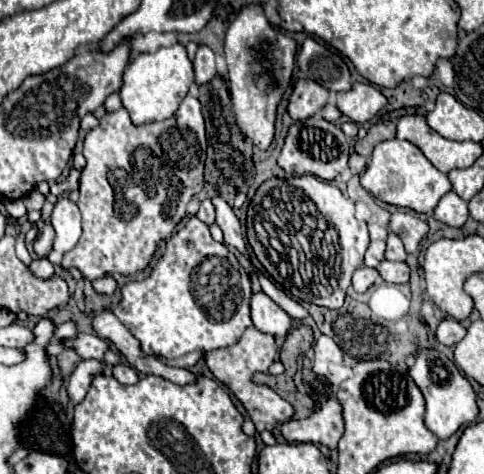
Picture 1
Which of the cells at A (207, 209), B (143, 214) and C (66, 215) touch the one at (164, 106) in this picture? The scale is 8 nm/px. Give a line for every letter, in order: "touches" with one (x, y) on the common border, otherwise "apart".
A: apart
B: touches (156, 119)
C: apart

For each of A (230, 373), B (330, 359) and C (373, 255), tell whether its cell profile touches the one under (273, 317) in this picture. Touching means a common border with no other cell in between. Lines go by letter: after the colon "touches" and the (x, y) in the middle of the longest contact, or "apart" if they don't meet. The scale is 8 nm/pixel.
A: touches (263, 331)
B: apart
C: apart

